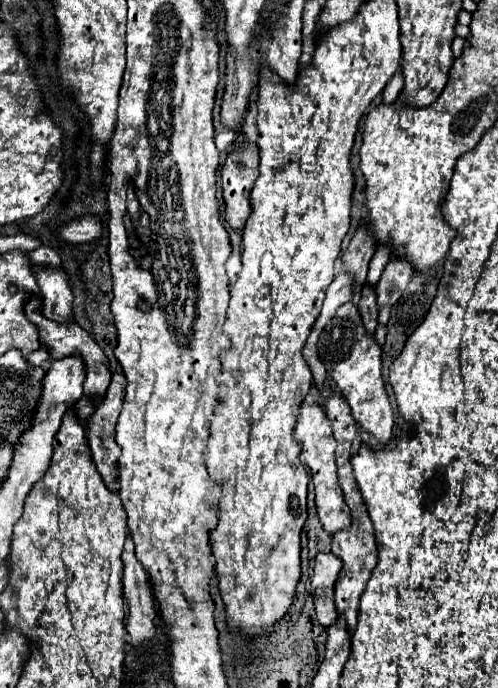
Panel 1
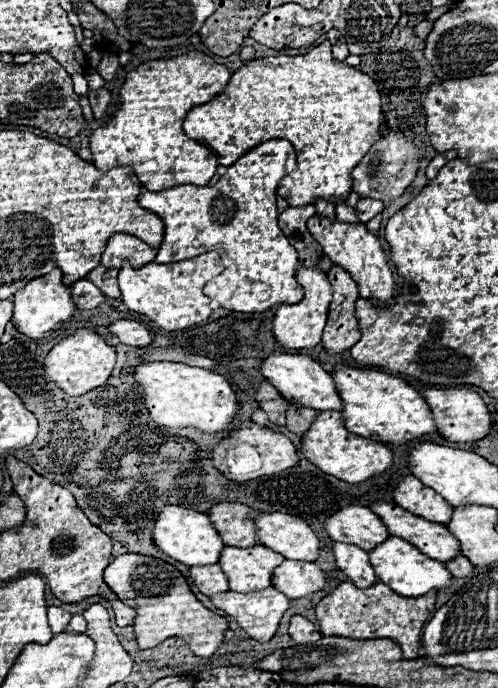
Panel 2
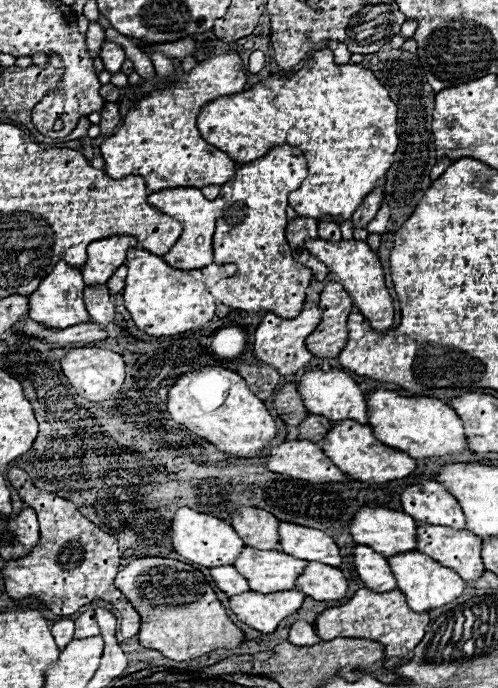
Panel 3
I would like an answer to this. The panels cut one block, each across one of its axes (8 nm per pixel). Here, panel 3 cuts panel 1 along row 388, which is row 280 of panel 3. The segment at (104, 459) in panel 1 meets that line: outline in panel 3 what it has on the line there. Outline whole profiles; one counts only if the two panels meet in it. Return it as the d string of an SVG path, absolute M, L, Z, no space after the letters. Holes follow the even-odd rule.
M120 266L120 268L112 274L112 278L106 282L106 286L108 286L108 290L110 290L112 294L118 294L118 292L124 288L124 280L126 280L126 266Z

